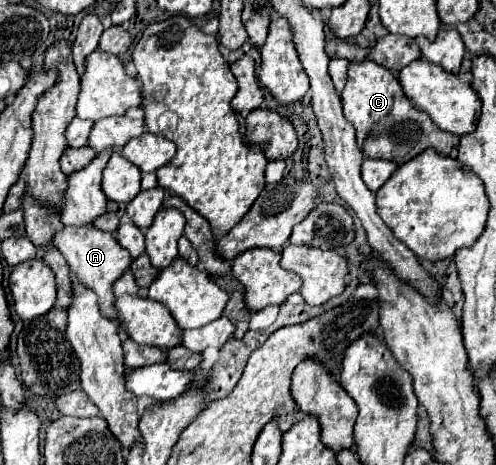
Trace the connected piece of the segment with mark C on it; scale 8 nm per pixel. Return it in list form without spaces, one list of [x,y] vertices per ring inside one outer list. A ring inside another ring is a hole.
[[[360,61],[348,65],[348,81],[342,91],[342,103],[344,117],[354,125],[356,141],[366,157],[386,157],[388,161],[396,161],[398,165],[402,165],[410,161],[410,157],[422,153],[426,147],[438,149],[440,155],[448,155],[452,151],[450,133],[438,129],[426,113],[418,111],[404,95],[392,71],[374,61]]]

